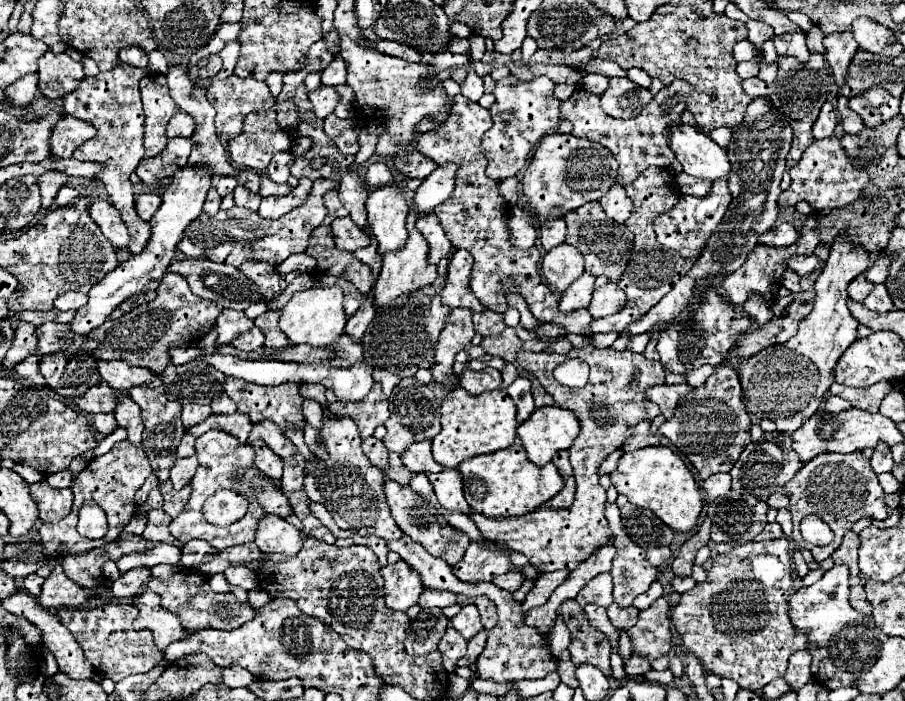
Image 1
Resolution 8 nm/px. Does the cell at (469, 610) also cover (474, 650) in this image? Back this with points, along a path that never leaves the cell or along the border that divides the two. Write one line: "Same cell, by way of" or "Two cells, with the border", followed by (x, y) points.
Two cells, with the border (467, 642), (472, 637), (474, 637), (476, 633), (479, 633), (481, 630), (483, 630)

